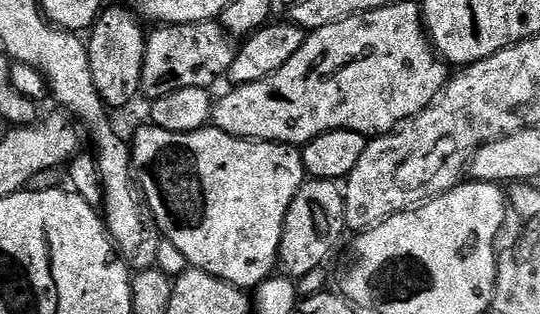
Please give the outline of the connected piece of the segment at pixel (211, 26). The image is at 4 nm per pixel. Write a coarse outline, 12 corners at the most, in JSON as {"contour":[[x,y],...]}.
{"contour":[[220,21],[158,25],[141,94],[213,88],[231,68]]}

